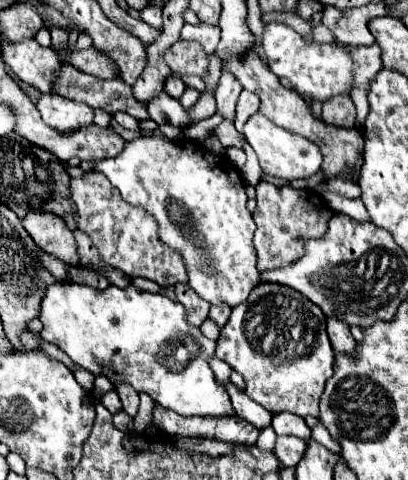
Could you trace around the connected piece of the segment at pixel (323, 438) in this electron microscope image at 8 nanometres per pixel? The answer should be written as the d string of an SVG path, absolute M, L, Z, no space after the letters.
M321 421L311 429L311 437L331 452L340 454L341 447L339 443L332 438Z

